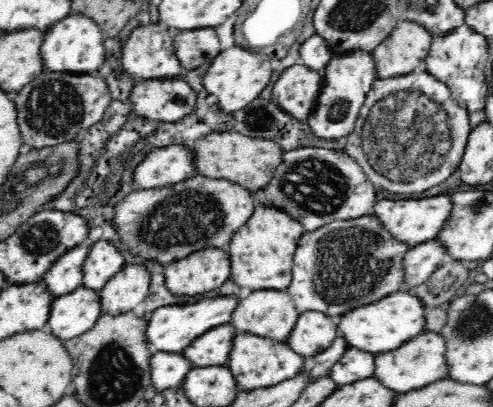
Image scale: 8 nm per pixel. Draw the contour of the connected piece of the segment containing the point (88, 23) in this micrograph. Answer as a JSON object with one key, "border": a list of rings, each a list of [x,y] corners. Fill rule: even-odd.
{"border":[[[67,16],[61,22],[53,24],[49,34],[45,36],[45,46],[43,46],[43,60],[45,66],[53,72],[59,70],[75,70],[75,72],[93,72],[97,70],[103,60],[105,60],[106,36],[95,19],[85,16]]]}

